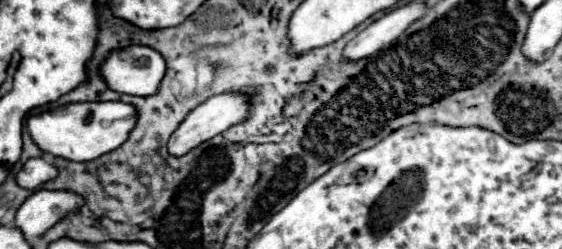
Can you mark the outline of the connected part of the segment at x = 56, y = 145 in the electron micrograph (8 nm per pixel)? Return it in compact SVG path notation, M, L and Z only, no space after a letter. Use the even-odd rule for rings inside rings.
M78 102L56 110L30 116L28 130L32 140L48 154L72 162L88 162L120 148L138 122L138 110L126 102Z

